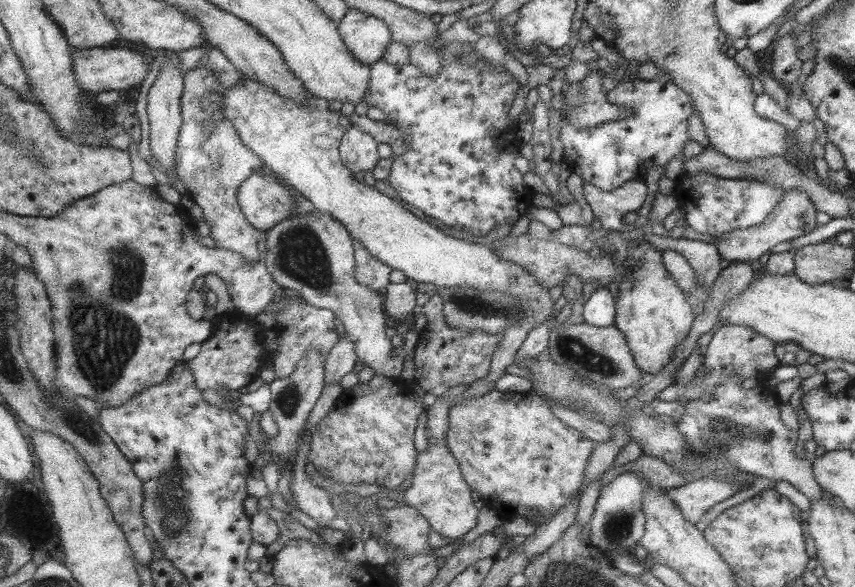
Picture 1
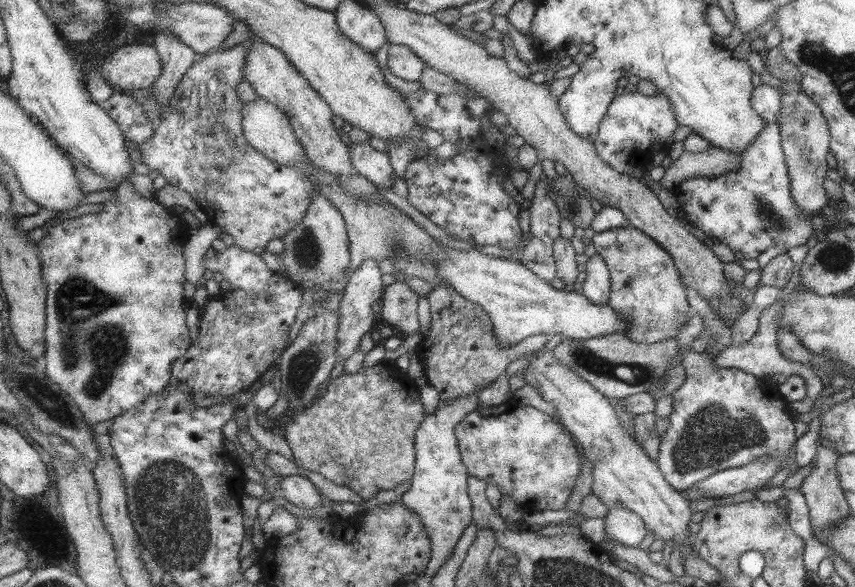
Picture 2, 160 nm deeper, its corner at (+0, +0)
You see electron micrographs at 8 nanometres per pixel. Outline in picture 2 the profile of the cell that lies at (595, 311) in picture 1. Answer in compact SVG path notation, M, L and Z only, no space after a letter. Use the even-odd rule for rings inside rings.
M595 253L585 263L585 270L580 275L581 295L595 304L608 303L610 276L605 261Z

